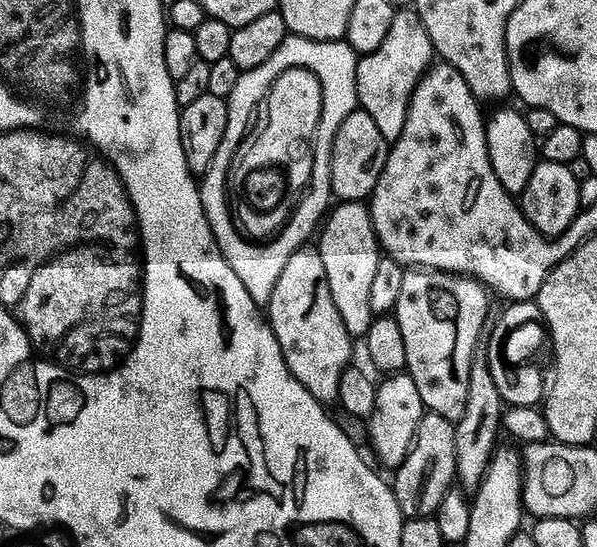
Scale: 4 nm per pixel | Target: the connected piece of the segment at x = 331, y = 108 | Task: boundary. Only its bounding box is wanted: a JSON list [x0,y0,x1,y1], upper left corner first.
[217,34,360,176]

